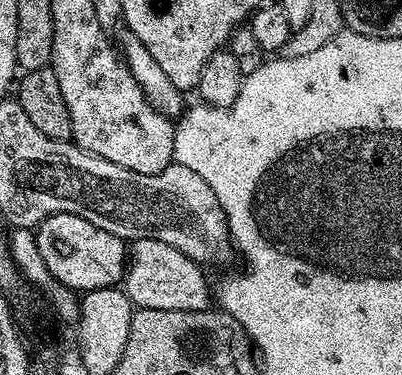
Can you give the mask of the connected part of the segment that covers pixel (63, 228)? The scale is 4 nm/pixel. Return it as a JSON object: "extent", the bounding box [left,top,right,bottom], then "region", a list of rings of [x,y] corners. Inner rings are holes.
{"extent":[36,213,127,294],"region":[[[56,213],[36,226],[39,252],[51,275],[67,288],[82,294],[93,289],[114,287],[124,278],[127,264],[127,245],[122,238],[103,231],[79,215]]]}

